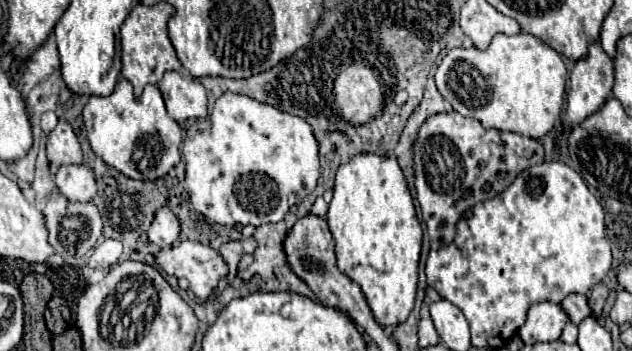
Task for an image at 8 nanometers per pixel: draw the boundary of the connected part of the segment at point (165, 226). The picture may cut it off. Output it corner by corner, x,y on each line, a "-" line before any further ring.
162,207
148,229
148,241
164,249
164,247
170,247
178,239
178,235
180,235
178,219
168,207

